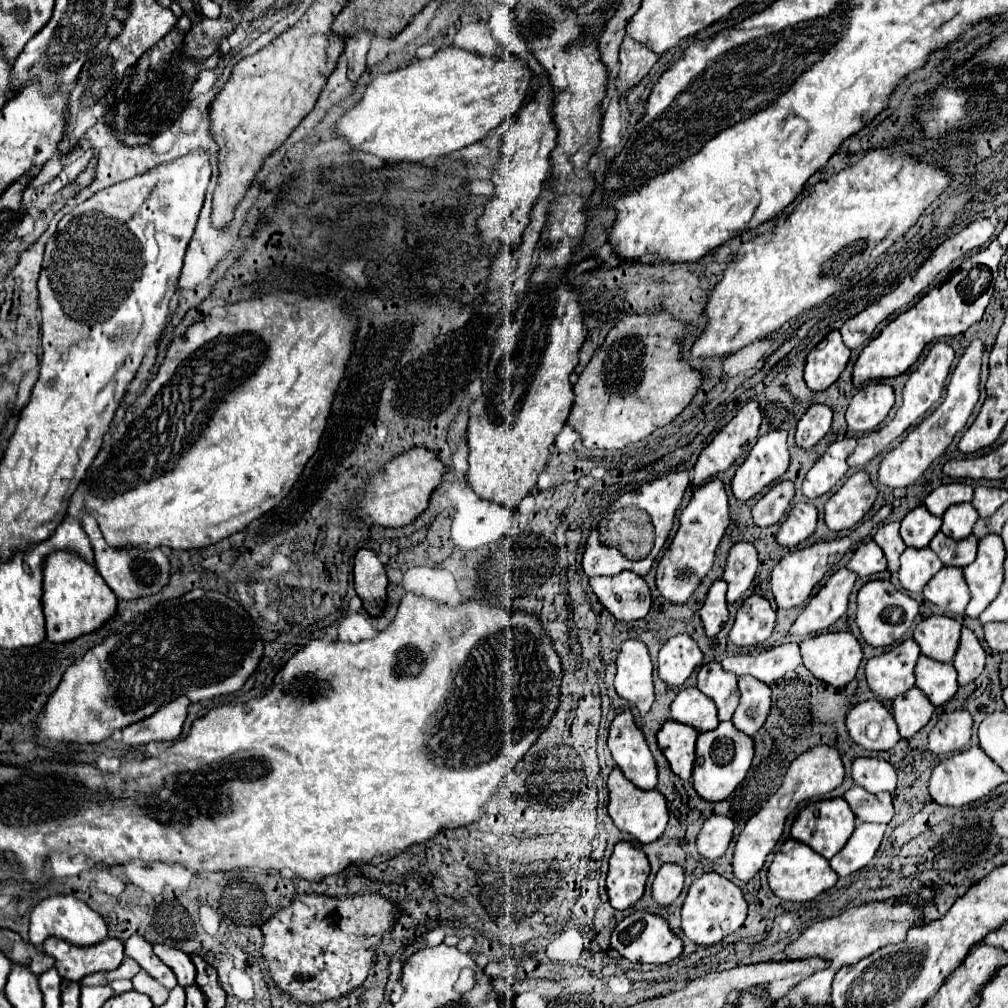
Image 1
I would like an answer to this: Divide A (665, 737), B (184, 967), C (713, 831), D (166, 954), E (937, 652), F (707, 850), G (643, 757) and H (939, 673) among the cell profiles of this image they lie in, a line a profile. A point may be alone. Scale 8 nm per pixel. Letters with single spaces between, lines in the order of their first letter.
A
B D
C F
E
G
H

